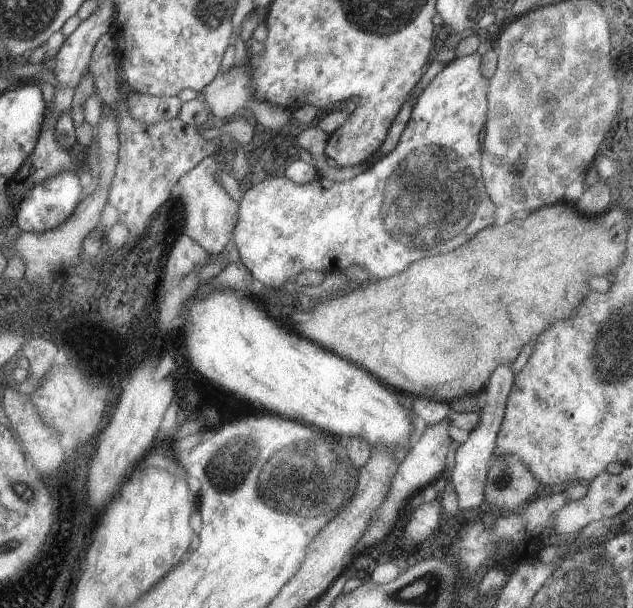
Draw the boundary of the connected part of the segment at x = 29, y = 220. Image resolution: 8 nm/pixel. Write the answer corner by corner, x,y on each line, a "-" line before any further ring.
63,171
53,175
46,181
36,184
31,188
26,197
22,198
22,205
19,205
16,214
16,223
21,231
43,232
54,229
54,226
69,218
81,198
81,182
73,171

